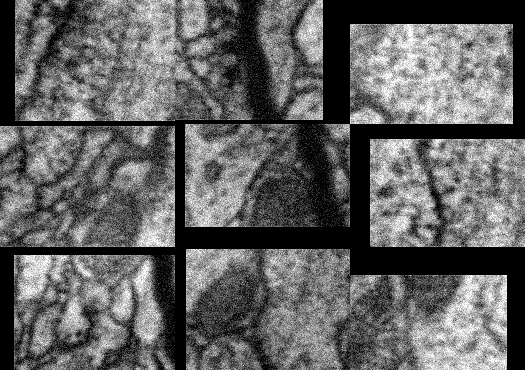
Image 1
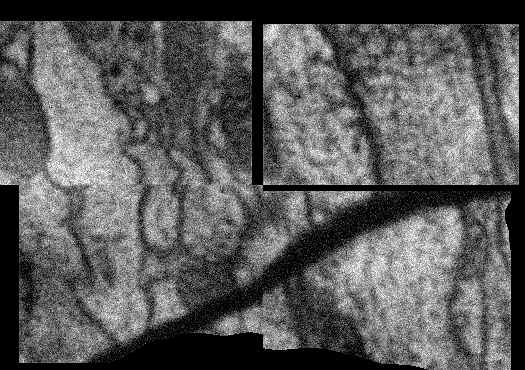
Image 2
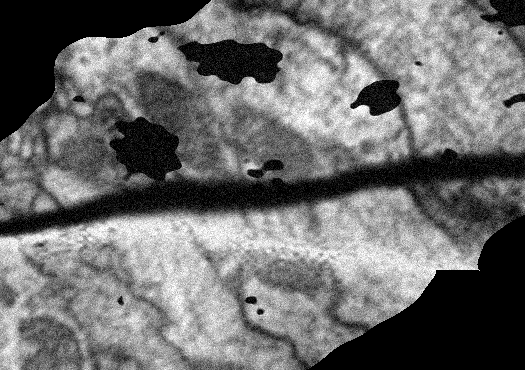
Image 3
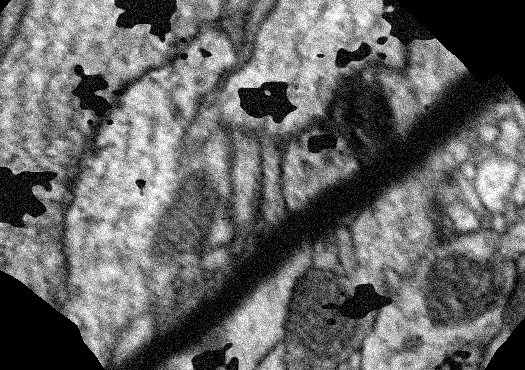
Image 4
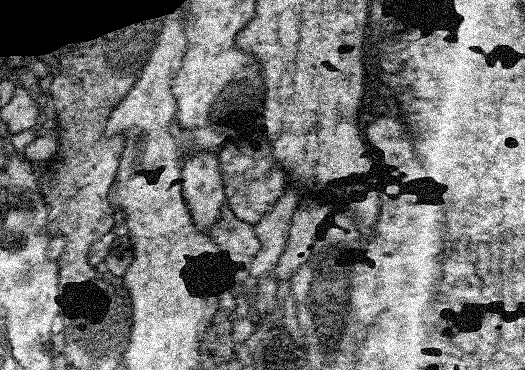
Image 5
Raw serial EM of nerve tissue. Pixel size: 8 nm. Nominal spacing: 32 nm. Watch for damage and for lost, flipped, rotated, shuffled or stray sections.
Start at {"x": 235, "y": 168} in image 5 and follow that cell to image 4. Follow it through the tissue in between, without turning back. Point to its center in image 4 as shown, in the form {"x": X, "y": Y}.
{"x": 317, "y": 177}

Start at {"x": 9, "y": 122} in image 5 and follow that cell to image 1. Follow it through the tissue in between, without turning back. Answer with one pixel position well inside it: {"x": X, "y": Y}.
{"x": 193, "y": 23}

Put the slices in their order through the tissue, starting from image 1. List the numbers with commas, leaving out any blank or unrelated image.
1, 3, 4, 2, 5

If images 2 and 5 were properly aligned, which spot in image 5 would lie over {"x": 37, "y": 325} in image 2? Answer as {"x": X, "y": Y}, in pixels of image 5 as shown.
{"x": 61, "y": 102}

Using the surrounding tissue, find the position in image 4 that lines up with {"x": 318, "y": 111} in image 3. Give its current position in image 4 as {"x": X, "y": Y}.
{"x": 154, "y": 167}

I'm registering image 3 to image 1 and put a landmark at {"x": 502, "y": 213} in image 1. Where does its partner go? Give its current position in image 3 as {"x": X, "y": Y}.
{"x": 444, "y": 56}

